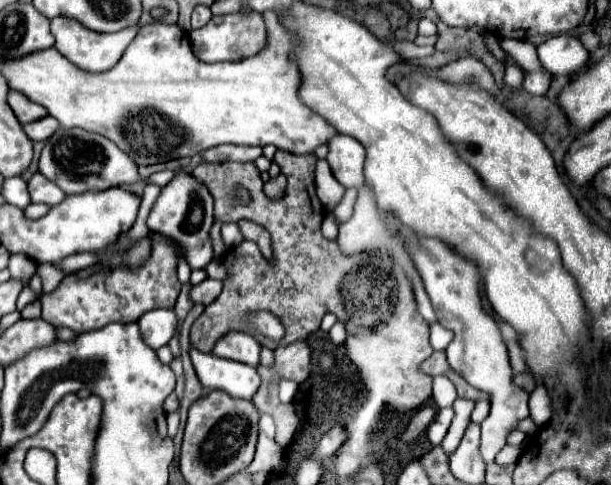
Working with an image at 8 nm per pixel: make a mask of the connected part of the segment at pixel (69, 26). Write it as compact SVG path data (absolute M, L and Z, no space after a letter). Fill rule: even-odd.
M54 17L52 23L50 23L50 31L56 39L54 47L68 61L72 61L76 67L80 67L84 71L90 71L90 73L100 73L100 71L106 71L106 69L114 67L120 61L126 47L130 45L130 41L136 37L138 29L140 29L140 25L132 25L132 27L126 27L122 31L118 31L118 33L96 33L96 31L88 31L88 27L80 25L74 19L68 19L68 17Z

